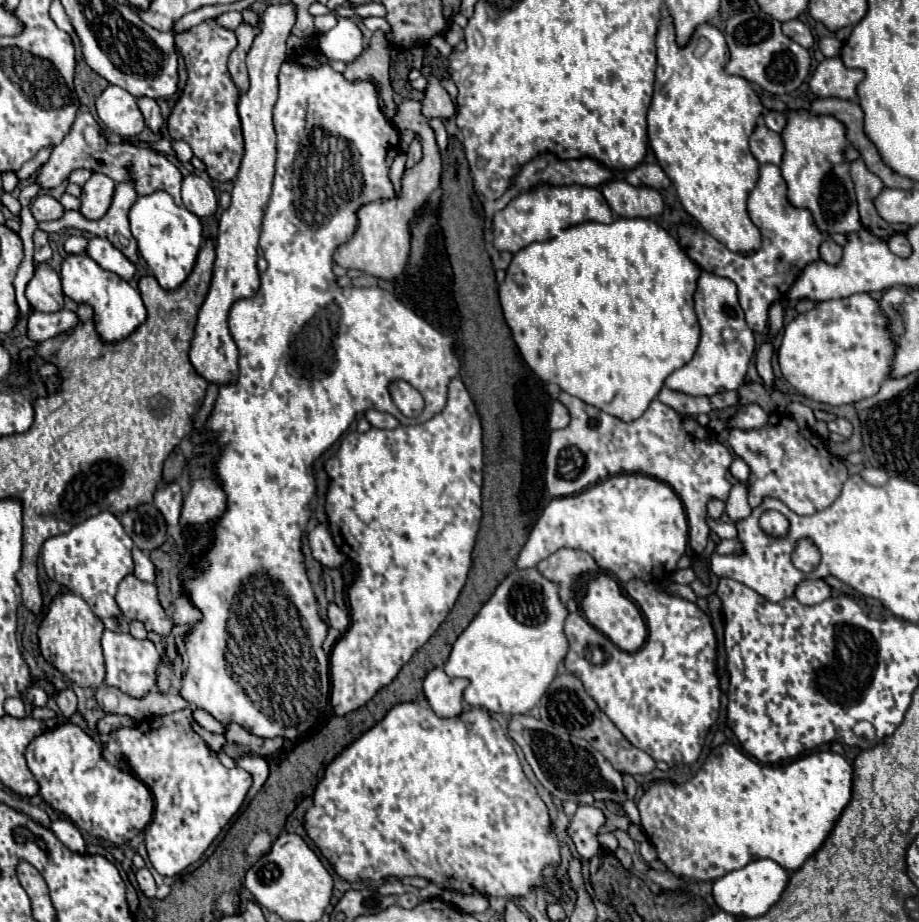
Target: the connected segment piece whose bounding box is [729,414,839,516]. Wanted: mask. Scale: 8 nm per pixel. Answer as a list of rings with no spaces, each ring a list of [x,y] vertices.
[[[787,414],[769,416],[767,426],[759,430],[731,430],[729,444],[733,452],[751,468],[751,508],[759,506],[765,496],[773,496],[787,504],[793,512],[809,516],[831,506],[831,502],[839,498],[837,490],[825,490],[825,446],[815,436],[805,438],[803,434],[799,434],[797,422]]]

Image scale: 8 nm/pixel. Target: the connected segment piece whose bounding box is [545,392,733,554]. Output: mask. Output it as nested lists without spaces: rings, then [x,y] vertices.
[[[559,392],[557,400],[563,406],[567,406],[571,422],[561,432],[551,432],[549,436],[549,448],[545,458],[545,484],[549,494],[571,496],[595,484],[601,478],[609,478],[623,472],[639,472],[653,476],[671,484],[671,488],[677,494],[681,494],[689,526],[689,544],[697,554],[701,554],[707,546],[707,538],[711,532],[705,522],[707,500],[719,498],[725,502],[733,488],[733,484],[725,480],[725,472],[733,462],[727,448],[717,440],[709,442],[707,430],[703,426],[699,426],[689,416],[677,414],[659,400],[653,400],[643,412],[643,416],[629,424],[621,422],[619,418],[607,412],[597,410],[595,406],[585,404],[583,400],[567,392]]]

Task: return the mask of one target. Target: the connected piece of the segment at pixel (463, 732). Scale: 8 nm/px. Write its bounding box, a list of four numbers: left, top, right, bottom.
[305,702,561,896]

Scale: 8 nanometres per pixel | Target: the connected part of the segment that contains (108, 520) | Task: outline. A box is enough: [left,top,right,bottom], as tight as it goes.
[41,512,133,618]

